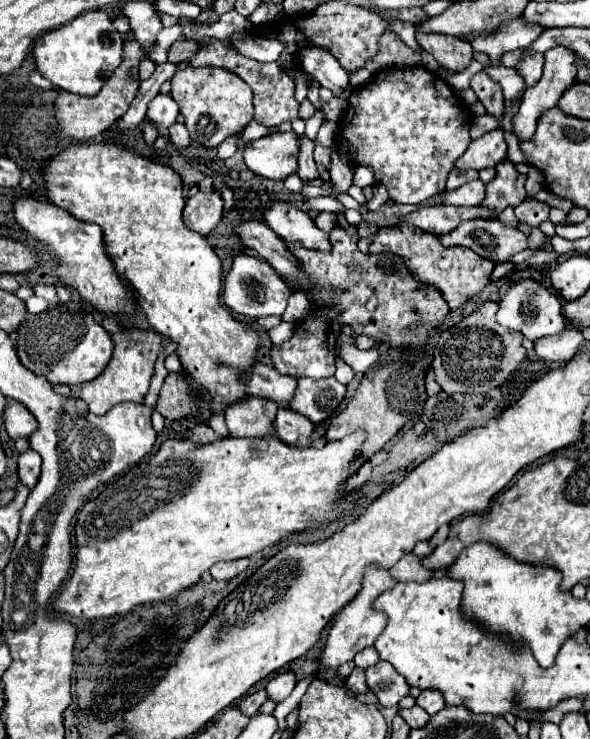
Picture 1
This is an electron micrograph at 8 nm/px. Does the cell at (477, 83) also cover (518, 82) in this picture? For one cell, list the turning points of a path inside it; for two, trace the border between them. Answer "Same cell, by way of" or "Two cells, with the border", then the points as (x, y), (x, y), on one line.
Two cells, with the border (484, 70), (496, 84), (501, 86), (504, 93), (505, 113)

